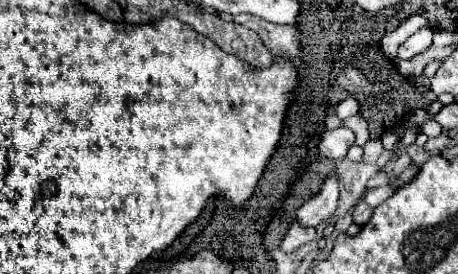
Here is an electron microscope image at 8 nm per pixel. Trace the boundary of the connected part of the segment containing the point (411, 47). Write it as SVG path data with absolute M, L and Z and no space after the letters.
M420 29L398 47L398 57L412 59L412 57L428 51L430 45L432 45L432 29Z

